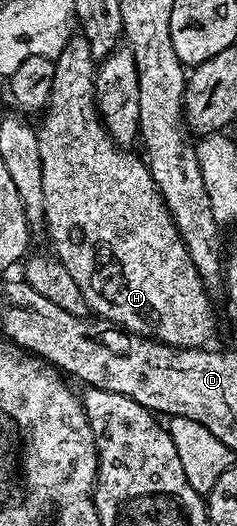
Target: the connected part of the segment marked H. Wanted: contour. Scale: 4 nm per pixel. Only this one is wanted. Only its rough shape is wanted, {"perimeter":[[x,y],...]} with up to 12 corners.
{"perimeter":[[90,39],[36,127],[45,234],[99,320],[205,348],[211,292],[94,99]]}

